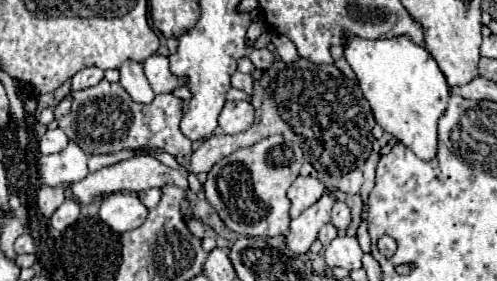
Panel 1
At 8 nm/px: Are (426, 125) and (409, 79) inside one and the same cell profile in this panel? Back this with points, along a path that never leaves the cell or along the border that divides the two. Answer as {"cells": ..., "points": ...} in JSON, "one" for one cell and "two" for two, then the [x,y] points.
{"cells":"one","points":[[423,101]]}

